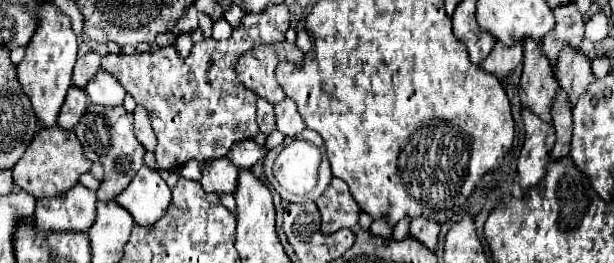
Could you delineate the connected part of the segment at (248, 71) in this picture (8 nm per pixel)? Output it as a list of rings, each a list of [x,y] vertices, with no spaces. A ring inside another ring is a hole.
[[[290,42],[262,46],[262,48],[254,48],[254,52],[246,52],[246,56],[238,60],[236,74],[238,80],[248,90],[256,92],[270,104],[278,104],[282,98],[286,98],[286,94],[274,76],[276,66],[284,60],[300,66],[302,58],[304,54],[298,50],[298,46]]]

